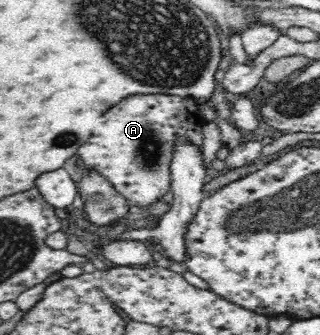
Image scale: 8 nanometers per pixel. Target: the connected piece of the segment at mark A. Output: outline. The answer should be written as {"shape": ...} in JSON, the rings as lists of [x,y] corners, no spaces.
{"shape":[[[134,94],[102,114],[102,124],[98,126],[98,134],[90,136],[88,142],[80,146],[76,155],[88,168],[96,169],[100,175],[108,179],[115,190],[127,200],[133,201],[135,206],[146,209],[160,201],[171,188],[172,148],[178,136],[180,139],[190,139],[198,147],[203,147],[202,128],[205,124],[207,121],[200,114],[197,99],[174,94]]]}

